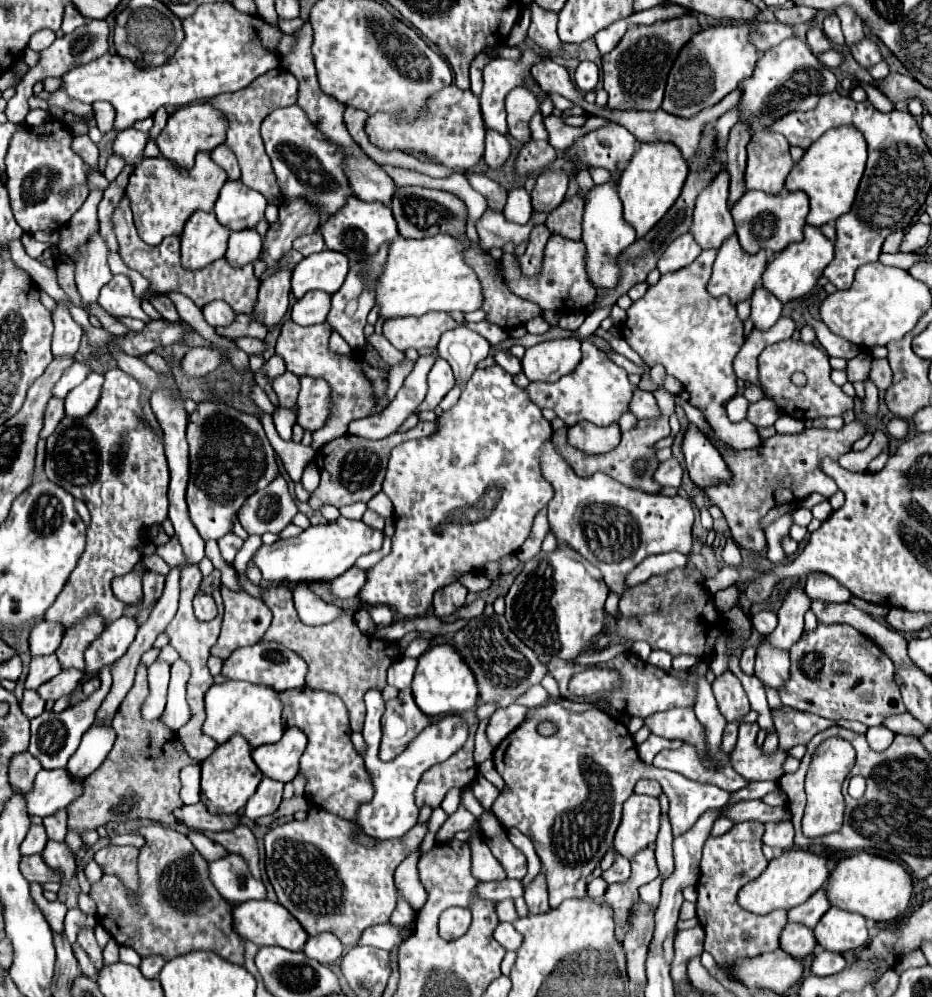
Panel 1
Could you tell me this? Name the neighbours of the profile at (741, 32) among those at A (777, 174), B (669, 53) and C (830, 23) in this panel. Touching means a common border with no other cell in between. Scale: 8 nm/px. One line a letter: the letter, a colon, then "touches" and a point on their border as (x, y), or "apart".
A: apart
B: touches (672, 67)
C: apart

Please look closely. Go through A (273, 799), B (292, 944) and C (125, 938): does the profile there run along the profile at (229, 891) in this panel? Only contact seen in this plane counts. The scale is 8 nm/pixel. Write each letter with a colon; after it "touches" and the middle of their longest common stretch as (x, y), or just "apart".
A: apart
B: touches (250, 900)
C: touches (216, 887)

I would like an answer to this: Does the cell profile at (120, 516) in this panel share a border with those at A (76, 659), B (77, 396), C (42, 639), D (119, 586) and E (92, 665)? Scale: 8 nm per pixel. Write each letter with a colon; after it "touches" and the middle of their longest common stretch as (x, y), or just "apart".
A: touches (85, 616)
B: touches (93, 408)
C: touches (54, 623)
D: touches (113, 590)
E: touches (114, 619)

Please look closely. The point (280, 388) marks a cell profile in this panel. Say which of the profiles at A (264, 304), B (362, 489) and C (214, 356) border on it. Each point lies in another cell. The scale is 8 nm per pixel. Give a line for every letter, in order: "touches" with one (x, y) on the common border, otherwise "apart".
A: apart
B: apart
C: apart

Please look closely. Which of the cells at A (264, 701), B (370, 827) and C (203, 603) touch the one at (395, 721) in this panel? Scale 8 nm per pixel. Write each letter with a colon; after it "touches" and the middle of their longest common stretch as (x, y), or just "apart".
A: apart
B: touches (381, 737)
C: apart

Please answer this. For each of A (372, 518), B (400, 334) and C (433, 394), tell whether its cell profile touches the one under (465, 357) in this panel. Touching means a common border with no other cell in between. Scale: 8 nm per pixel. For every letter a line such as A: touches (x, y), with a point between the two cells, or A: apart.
A: apart
B: touches (444, 332)
C: touches (450, 368)

